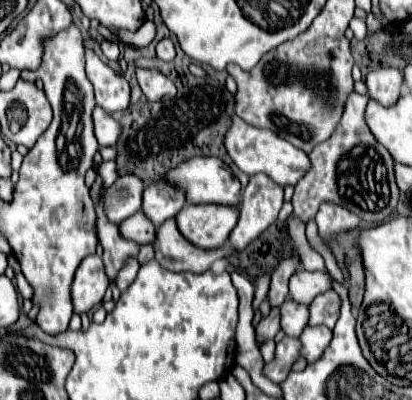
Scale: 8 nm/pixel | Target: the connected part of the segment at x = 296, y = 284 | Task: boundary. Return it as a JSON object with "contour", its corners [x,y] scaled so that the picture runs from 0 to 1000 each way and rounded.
{"contour":[[[721,678],[701,703],[701,738],[721,758],[750,763],[769,738],[808,723],[803,693],[784,678]]]}

